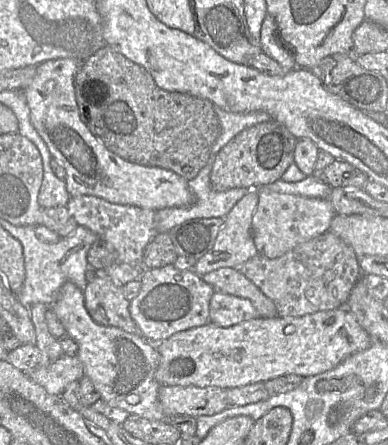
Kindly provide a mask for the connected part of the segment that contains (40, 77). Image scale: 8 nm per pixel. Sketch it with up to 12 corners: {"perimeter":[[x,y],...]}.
{"perimeter":[[81,61],[22,90],[71,197],[159,211],[194,202],[172,170],[108,150],[81,120]]}

